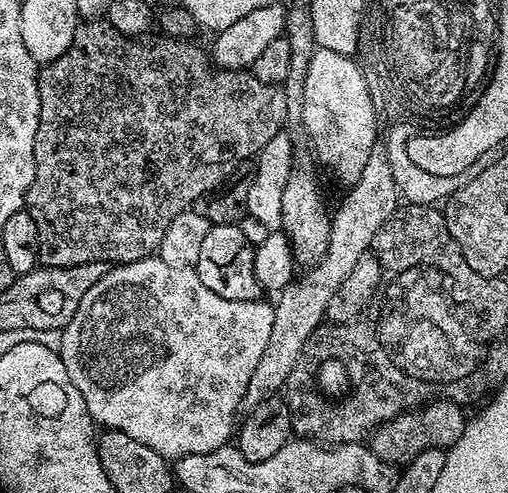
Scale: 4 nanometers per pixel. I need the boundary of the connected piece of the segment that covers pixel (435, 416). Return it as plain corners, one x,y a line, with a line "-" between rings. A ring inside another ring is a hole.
435,400
426,405
397,414
392,420
383,422
368,439
370,451
380,460
391,464
405,464
428,448
449,448
464,432
468,421
462,415
463,407
449,400

